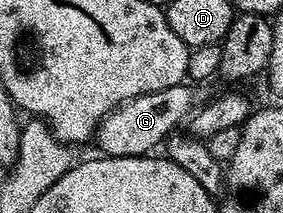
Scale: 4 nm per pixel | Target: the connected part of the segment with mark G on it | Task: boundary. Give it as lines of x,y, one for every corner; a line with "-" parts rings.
188,83
167,86
167,90
155,90
120,104
114,112
108,112
95,133
95,145
101,156
147,156
160,149
174,132
188,121
194,111
193,92

